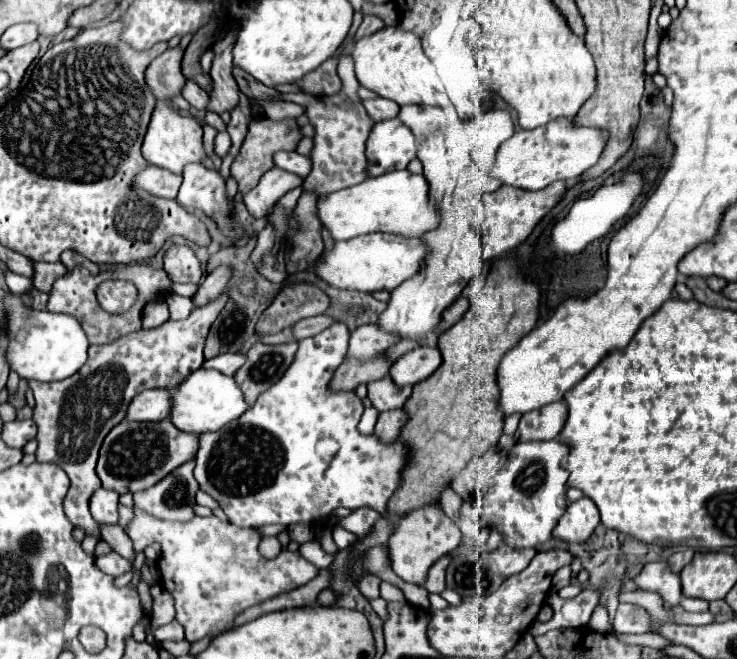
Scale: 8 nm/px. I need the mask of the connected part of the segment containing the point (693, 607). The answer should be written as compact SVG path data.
M682 598L680 606L690 610L690 612L706 612L708 610L708 602L706 600L696 600L696 598Z

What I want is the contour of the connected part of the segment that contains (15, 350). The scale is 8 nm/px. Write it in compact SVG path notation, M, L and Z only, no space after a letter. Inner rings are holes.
M8 294L6 300L10 318L10 348L8 364L20 374L20 378L32 378L40 382L64 380L78 372L88 360L90 340L82 324L70 314L52 314L48 310L28 310L22 306L18 296Z

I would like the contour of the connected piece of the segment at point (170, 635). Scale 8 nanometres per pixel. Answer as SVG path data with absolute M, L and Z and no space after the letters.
M176 620L158 628L152 628L152 624L146 624L146 626L148 626L146 632L150 632L154 640L182 640L184 638L184 628Z

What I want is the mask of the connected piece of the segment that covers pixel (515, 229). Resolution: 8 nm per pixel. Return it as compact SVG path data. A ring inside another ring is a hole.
M558 180L556 184L550 184L548 188L540 190L540 192L528 192L528 190L520 190L520 188L512 188L512 186L500 186L496 192L492 194L484 194L482 202L484 202L484 222L482 222L482 246L484 246L484 260L496 258L512 248L516 248L518 244L522 244L532 230L536 228L536 224L566 196L568 186L566 182Z

